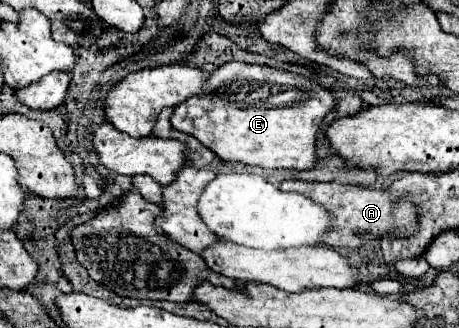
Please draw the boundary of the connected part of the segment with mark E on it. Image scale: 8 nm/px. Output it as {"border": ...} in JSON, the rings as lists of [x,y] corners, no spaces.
{"border":[[[227,62],[219,66],[203,84],[203,94],[191,96],[179,104],[171,116],[171,126],[179,132],[191,134],[221,160],[241,162],[247,166],[261,168],[295,168],[309,170],[315,166],[315,134],[327,112],[335,108],[335,98],[331,92],[323,90],[319,84],[311,82],[305,76],[297,76],[285,70]]]}

